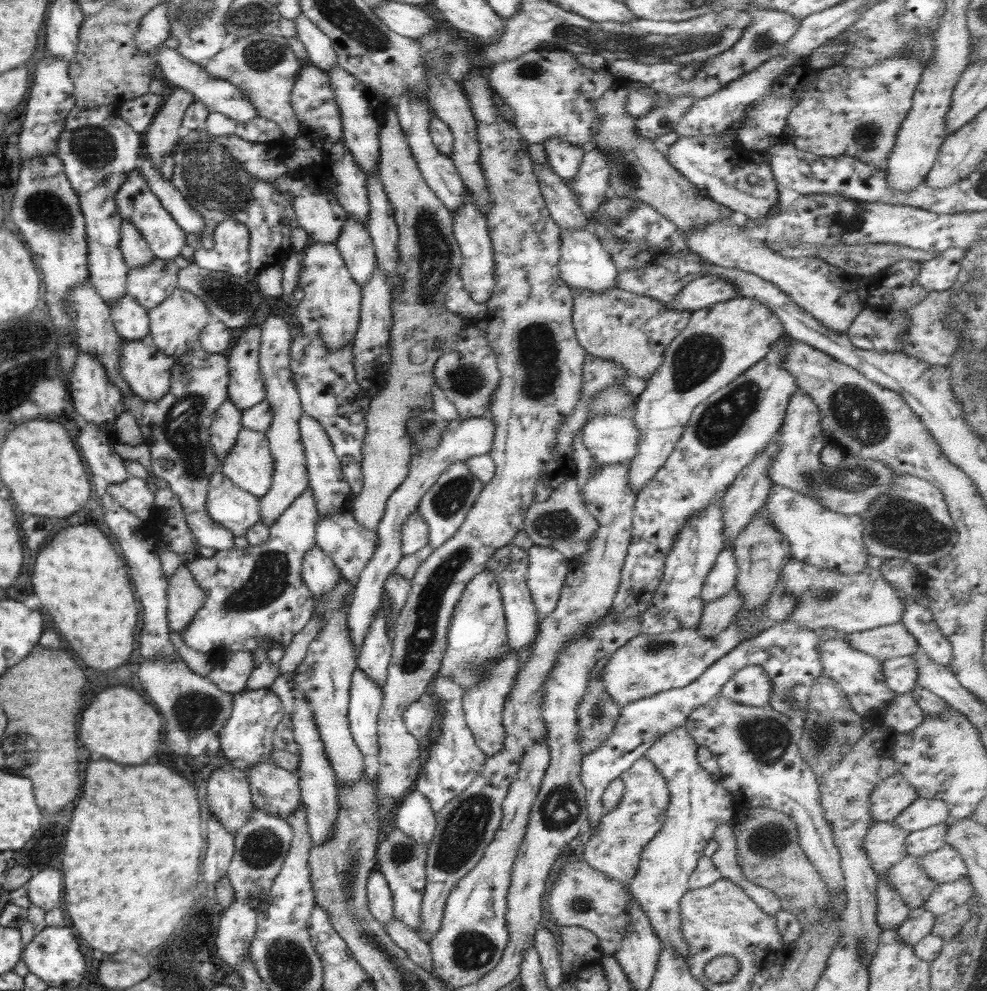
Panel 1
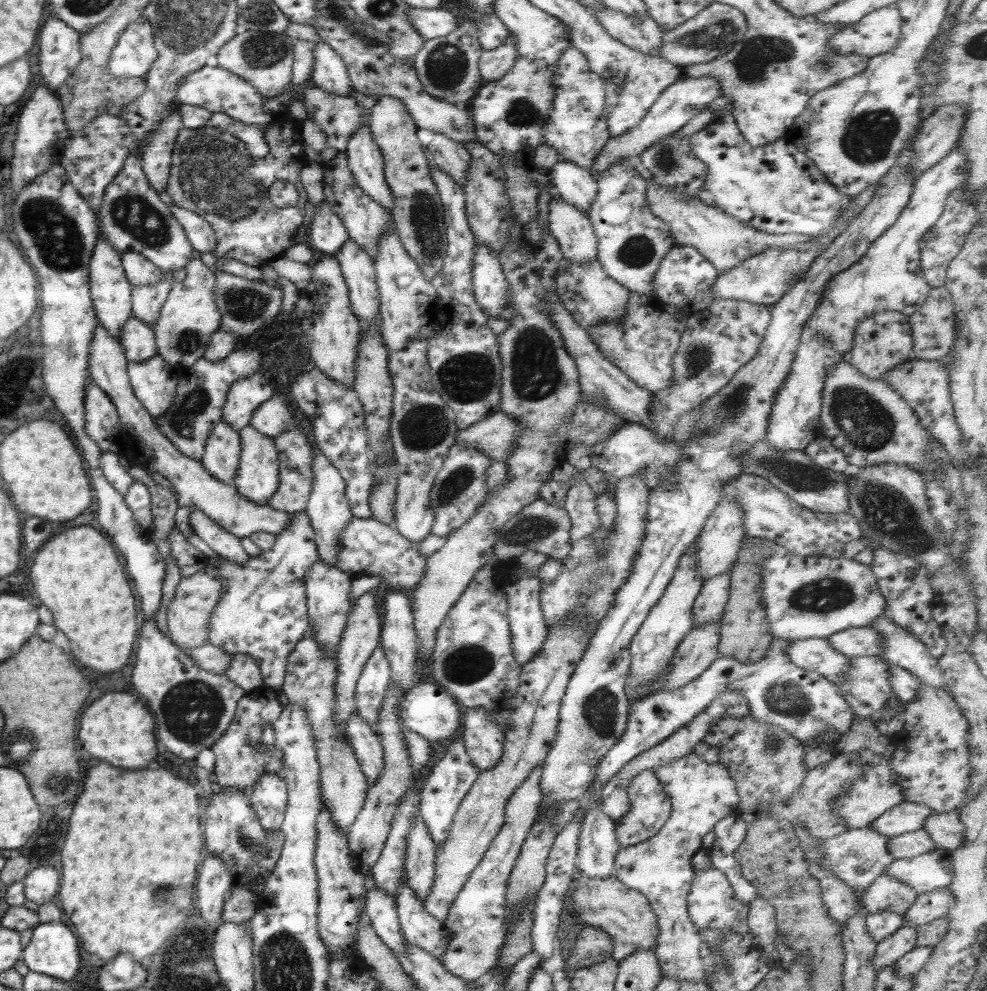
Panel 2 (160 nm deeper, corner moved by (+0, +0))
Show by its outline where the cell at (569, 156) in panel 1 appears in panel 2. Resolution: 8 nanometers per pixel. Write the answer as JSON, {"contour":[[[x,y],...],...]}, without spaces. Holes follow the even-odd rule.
{"contour":[[[559,159],[551,168],[551,175],[551,182],[564,202],[588,214],[597,195],[597,182],[588,170],[569,160]]]}

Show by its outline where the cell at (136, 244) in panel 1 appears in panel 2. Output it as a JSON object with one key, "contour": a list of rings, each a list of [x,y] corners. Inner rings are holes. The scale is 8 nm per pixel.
{"contour":[[[123,252],[121,262],[131,286],[154,285],[162,279],[162,272],[145,256],[137,252]]]}

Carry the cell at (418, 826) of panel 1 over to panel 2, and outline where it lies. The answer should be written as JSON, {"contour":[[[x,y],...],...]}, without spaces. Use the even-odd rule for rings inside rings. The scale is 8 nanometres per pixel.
{"contour":[[[420,814],[416,815],[416,819],[412,822],[414,827],[407,836],[405,874],[407,874],[407,885],[413,888],[419,900],[424,901],[434,884],[437,845],[429,836],[426,823]]]}

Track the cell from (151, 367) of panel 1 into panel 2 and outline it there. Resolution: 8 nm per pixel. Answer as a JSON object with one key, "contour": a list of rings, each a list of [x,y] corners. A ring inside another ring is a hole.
{"contour":[[[158,353],[144,362],[129,362],[127,373],[136,398],[143,404],[143,407],[150,413],[150,416],[157,420],[167,414],[173,403],[176,387],[179,384],[180,370],[170,366]]]}

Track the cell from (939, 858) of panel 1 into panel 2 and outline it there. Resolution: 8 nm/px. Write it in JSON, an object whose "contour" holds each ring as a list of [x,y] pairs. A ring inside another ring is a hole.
{"contour":[[[934,848],[907,859],[894,859],[883,874],[901,880],[919,894],[946,888],[952,882],[951,851]]]}

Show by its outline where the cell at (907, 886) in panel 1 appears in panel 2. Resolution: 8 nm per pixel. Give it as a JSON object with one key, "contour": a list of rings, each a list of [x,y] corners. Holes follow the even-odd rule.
{"contour":[[[882,874],[875,878],[870,886],[867,886],[861,902],[863,902],[865,914],[868,916],[887,910],[903,915],[912,906],[918,895],[919,892],[901,880],[892,878],[889,874]]]}

